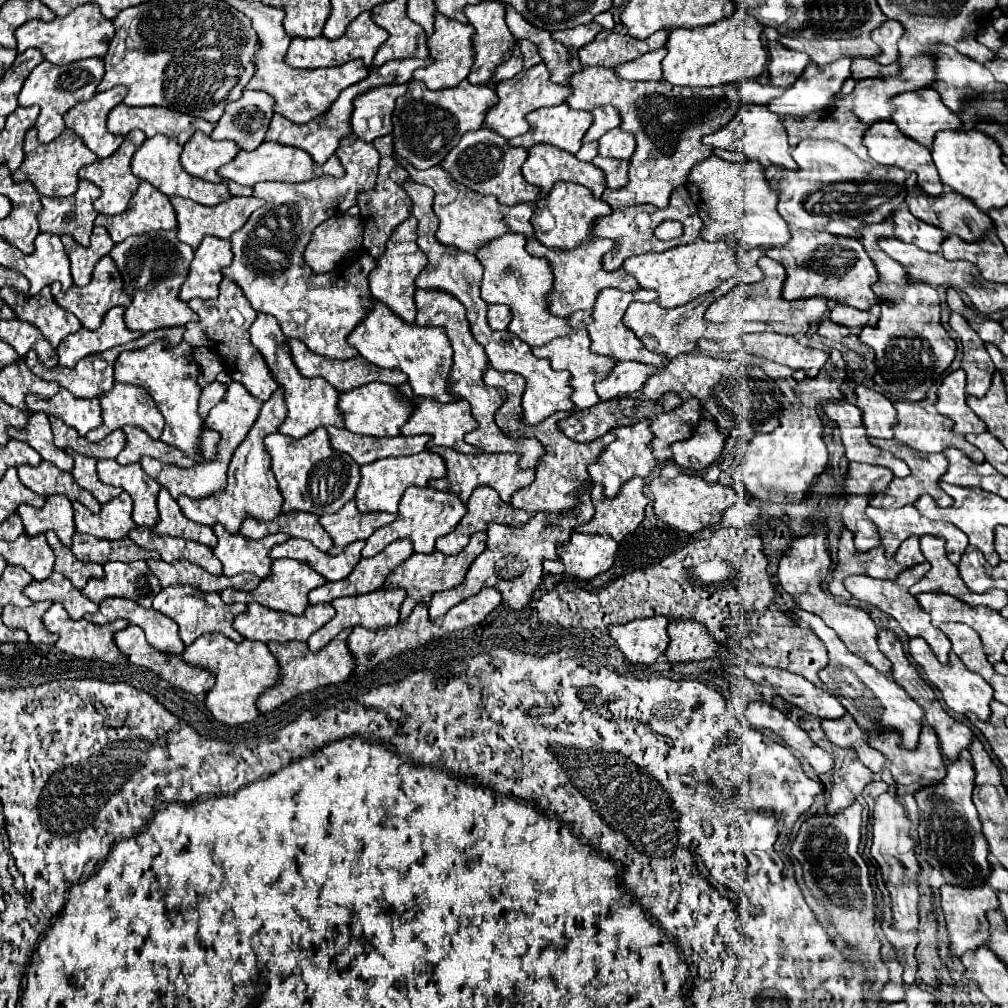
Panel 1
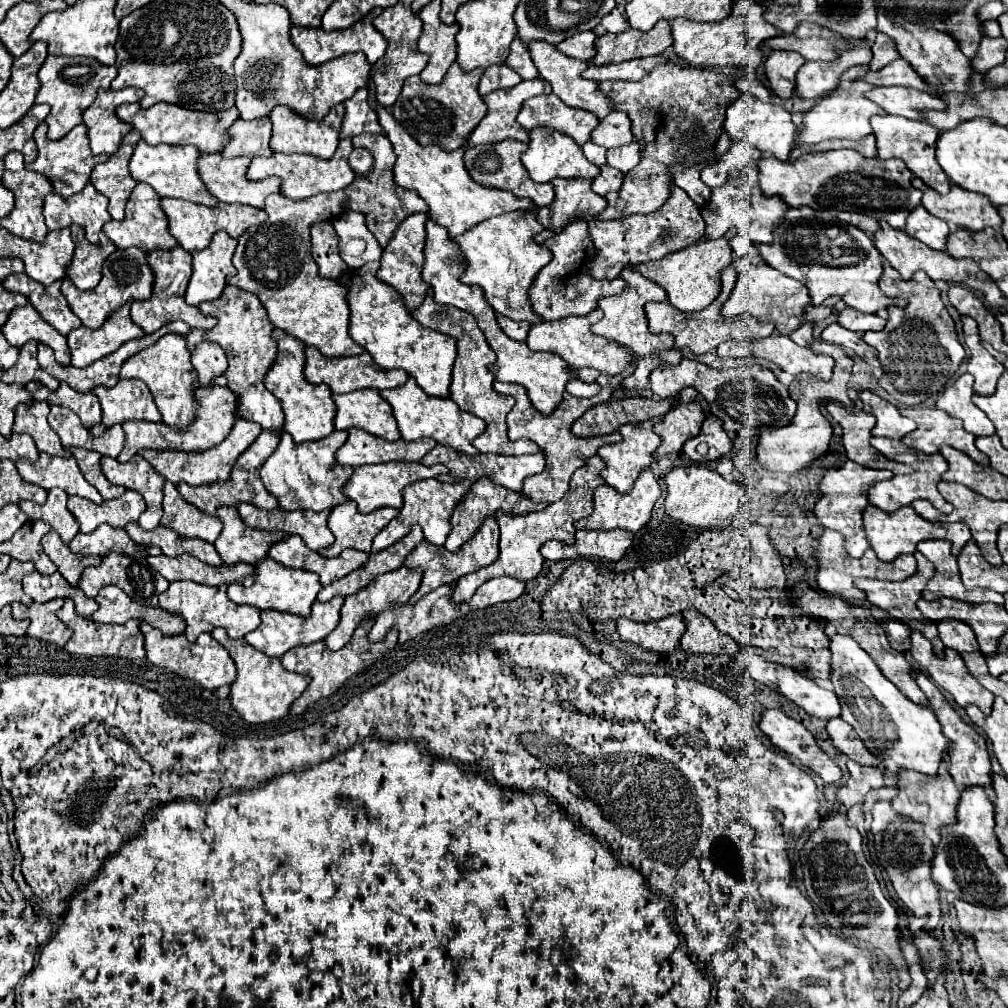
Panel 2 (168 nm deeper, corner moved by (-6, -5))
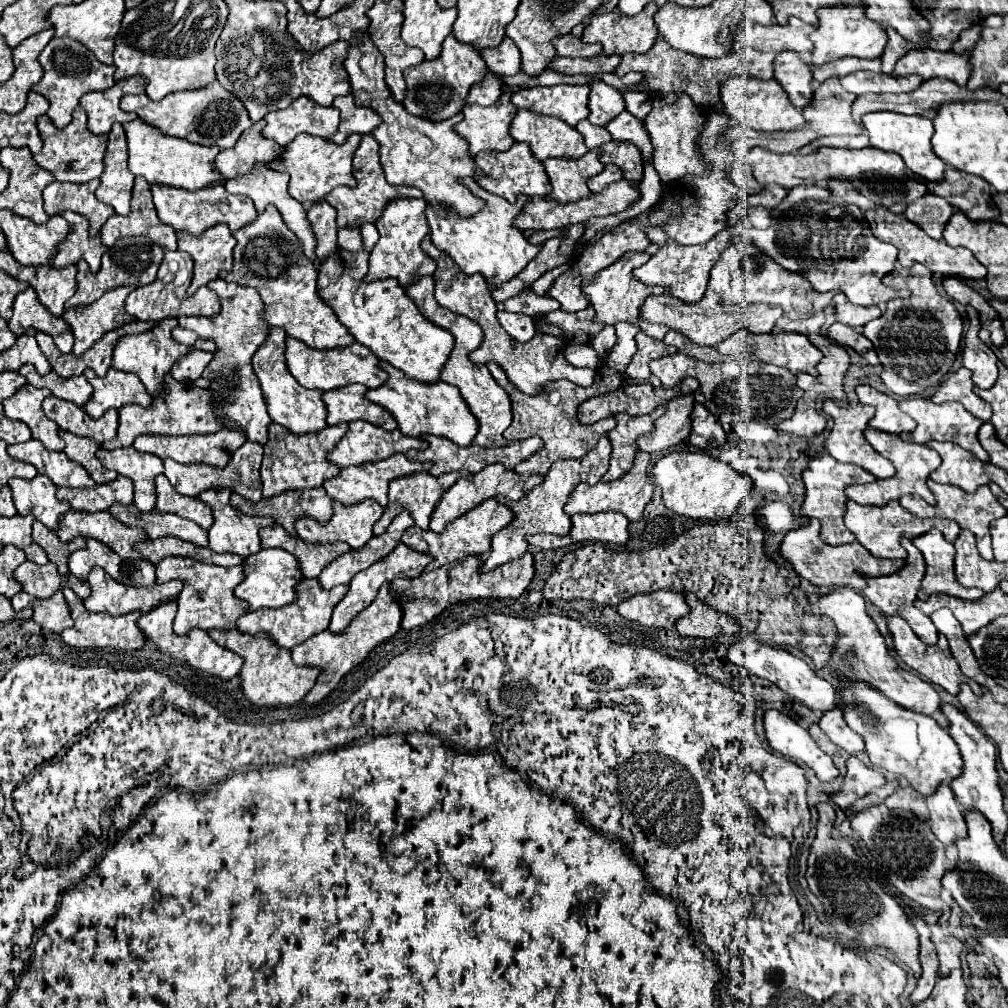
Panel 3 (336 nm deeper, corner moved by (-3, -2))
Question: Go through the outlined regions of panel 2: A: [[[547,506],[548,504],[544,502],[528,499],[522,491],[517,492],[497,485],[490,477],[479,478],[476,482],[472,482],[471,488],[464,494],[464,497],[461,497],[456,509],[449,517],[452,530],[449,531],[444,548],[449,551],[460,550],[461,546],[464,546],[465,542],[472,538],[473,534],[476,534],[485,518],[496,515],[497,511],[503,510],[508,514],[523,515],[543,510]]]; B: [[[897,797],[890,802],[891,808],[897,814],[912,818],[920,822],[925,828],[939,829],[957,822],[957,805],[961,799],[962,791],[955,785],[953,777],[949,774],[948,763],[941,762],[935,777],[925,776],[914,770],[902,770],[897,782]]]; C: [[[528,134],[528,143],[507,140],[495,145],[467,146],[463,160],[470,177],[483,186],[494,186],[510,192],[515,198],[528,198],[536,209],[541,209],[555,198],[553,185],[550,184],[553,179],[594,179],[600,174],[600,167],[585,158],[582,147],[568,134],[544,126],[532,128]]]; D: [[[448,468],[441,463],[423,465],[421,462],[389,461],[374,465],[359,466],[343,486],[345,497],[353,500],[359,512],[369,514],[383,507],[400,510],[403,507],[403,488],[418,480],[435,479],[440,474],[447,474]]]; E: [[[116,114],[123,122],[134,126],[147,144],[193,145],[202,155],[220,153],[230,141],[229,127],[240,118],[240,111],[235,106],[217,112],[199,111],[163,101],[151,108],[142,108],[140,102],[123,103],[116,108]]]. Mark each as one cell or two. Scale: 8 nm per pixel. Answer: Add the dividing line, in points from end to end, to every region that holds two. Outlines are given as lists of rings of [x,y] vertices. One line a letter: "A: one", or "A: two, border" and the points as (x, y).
A: one
B: one
C: two, border (528, 143), (520, 157), (524, 168), (535, 181), (549, 182)
D: one
E: one

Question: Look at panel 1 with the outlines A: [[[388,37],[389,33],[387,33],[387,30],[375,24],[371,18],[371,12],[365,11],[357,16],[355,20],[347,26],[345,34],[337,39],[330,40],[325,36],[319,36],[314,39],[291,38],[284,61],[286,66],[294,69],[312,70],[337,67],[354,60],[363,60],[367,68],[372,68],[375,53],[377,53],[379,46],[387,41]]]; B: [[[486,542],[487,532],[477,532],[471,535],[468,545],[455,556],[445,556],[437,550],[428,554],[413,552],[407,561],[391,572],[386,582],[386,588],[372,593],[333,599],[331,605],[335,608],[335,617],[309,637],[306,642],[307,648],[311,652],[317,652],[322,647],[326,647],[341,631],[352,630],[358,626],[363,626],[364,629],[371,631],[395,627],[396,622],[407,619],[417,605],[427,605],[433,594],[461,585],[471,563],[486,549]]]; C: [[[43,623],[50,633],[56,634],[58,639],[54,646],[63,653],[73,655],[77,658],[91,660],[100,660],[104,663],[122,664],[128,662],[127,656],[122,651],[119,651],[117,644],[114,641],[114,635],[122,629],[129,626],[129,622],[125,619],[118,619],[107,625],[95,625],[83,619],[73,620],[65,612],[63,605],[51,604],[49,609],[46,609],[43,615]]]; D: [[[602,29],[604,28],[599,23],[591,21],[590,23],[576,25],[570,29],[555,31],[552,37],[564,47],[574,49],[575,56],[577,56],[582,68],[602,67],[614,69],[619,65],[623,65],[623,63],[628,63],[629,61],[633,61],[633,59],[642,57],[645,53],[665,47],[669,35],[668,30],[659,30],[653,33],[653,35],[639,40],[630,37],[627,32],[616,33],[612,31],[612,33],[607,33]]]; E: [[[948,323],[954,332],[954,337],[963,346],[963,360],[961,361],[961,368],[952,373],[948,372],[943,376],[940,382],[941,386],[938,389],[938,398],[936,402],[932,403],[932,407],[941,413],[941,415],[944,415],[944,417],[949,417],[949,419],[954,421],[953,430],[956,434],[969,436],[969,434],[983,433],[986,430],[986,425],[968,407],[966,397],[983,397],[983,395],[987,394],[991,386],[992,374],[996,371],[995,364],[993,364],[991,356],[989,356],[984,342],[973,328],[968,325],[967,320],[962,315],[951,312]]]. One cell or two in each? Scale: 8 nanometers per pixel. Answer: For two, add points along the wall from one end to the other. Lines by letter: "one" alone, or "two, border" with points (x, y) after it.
A: one
B: two, border (386, 588), (401, 588), (405, 593), (399, 607), (399, 621)
C: one
D: two, border (602, 30), (592, 40), (575, 51)
E: two, border (962, 367), (965, 374), (965, 392), (968, 395)

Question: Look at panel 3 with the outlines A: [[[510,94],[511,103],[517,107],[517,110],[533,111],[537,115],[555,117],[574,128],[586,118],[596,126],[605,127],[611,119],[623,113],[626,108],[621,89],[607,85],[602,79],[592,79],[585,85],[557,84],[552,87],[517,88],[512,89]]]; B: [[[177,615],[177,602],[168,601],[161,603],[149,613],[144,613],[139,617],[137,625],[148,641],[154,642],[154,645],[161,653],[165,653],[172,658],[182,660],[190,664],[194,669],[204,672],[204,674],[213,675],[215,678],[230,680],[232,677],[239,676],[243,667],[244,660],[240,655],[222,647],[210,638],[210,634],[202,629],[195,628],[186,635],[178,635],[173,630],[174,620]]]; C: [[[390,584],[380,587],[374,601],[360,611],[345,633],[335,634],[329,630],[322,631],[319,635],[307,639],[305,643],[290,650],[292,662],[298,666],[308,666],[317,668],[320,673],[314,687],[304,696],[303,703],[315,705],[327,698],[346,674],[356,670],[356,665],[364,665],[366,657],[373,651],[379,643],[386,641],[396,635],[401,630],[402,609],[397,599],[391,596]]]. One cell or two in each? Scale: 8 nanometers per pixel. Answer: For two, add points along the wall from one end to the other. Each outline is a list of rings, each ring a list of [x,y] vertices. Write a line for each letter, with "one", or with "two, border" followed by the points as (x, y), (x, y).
A: two, border (584, 85), (588, 88), (588, 117)
B: one
C: one

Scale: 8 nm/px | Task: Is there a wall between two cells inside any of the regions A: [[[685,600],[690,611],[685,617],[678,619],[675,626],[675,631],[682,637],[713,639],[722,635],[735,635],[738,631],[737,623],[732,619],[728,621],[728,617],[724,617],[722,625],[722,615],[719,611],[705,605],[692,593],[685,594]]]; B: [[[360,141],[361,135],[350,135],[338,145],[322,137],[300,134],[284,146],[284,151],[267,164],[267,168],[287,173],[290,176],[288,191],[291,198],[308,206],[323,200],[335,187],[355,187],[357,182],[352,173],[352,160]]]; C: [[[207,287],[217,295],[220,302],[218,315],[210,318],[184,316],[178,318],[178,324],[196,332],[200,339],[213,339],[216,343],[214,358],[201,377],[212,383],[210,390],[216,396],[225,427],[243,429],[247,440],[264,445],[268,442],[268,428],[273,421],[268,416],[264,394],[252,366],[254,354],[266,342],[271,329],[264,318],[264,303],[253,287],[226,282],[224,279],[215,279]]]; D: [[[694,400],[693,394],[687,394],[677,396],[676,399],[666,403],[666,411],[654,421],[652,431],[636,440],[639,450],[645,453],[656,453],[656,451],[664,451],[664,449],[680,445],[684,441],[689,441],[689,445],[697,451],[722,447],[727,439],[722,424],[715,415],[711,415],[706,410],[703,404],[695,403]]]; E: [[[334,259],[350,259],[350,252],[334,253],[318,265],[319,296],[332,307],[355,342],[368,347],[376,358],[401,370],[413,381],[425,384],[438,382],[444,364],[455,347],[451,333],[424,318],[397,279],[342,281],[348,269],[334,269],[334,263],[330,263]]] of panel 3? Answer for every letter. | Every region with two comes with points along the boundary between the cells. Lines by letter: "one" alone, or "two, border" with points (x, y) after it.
A: one
B: one
C: one
D: two, border (695, 403), (690, 414), (691, 431), (688, 437), (689, 440)
E: one

